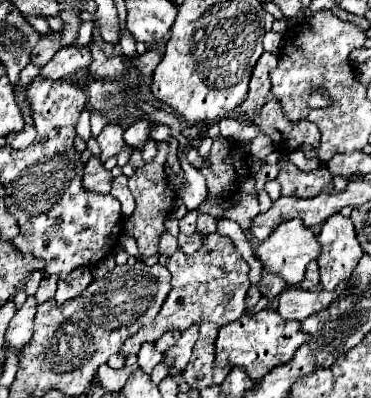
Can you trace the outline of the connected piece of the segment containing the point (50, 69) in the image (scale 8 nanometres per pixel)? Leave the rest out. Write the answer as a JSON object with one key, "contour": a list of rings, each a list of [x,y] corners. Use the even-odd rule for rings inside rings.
{"contour":[[[66,47],[54,55],[54,59],[42,67],[42,77],[46,79],[62,79],[72,75],[78,69],[88,69],[92,63],[92,55],[88,47]]]}

